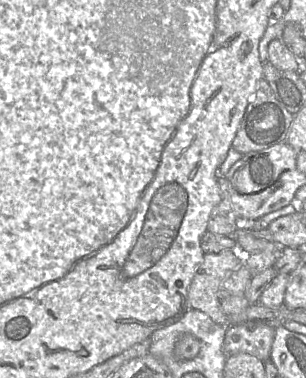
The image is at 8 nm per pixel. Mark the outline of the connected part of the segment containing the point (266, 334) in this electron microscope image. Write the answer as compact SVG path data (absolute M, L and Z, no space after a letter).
M245 322L230 325L225 333L225 353L250 354L262 362L270 359L275 327L264 322Z

